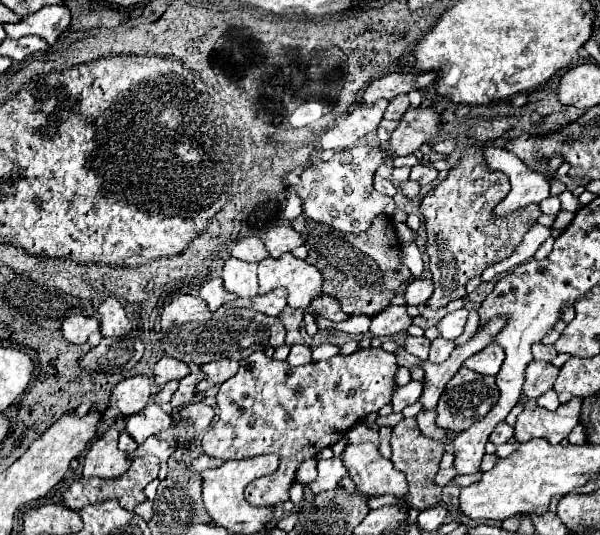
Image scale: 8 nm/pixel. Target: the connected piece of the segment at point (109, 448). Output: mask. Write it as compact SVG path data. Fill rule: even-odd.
M108 429L92 443L82 465L84 477L116 479L130 469L132 459L118 449L118 435L116 429Z

